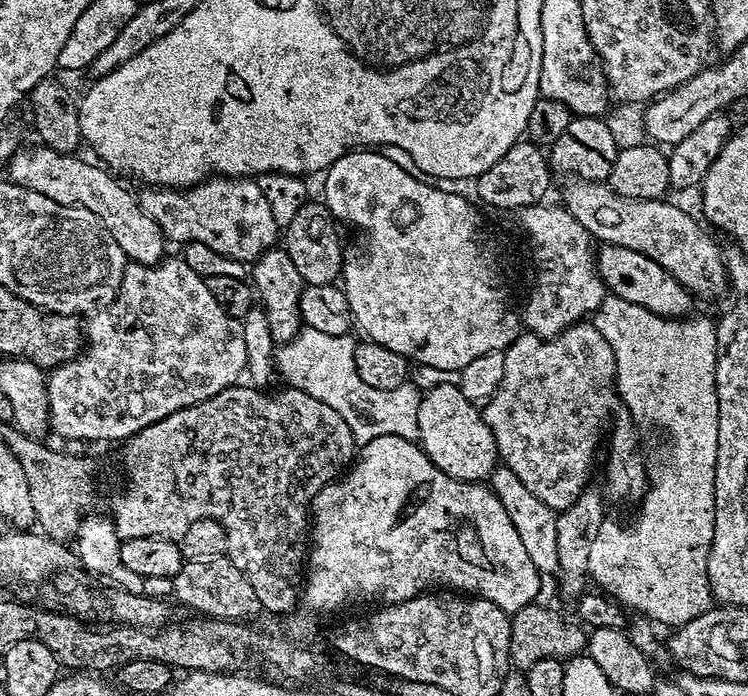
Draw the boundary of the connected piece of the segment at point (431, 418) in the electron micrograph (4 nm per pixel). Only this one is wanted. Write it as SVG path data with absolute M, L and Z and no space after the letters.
M439 385L423 393L418 410L418 443L425 454L450 478L465 482L484 482L491 477L492 471L498 466L498 453L494 434L488 432L488 427L482 422L482 412L479 407L473 406L470 401L464 399L464 395L458 391L457 385Z

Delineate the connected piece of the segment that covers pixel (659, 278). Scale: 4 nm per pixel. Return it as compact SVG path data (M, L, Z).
M600 244L595 249L595 254L600 281L611 295L669 318L684 318L693 311L692 293L687 292L666 270L662 270L662 266L654 262L654 258L646 258L646 254L638 250L626 250L626 246L617 244Z

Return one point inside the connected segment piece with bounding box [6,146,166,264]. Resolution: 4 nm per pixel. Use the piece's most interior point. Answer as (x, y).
(71, 182)

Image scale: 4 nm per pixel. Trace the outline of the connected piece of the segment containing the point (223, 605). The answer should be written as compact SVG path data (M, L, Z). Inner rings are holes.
M227 556L207 562L185 560L182 570L171 581L170 587L186 607L201 612L204 618L244 622L249 619L247 616L261 615L262 612L258 594L254 594L254 586L246 582L246 574L242 574L242 570L238 570L238 566L234 566L234 562Z

